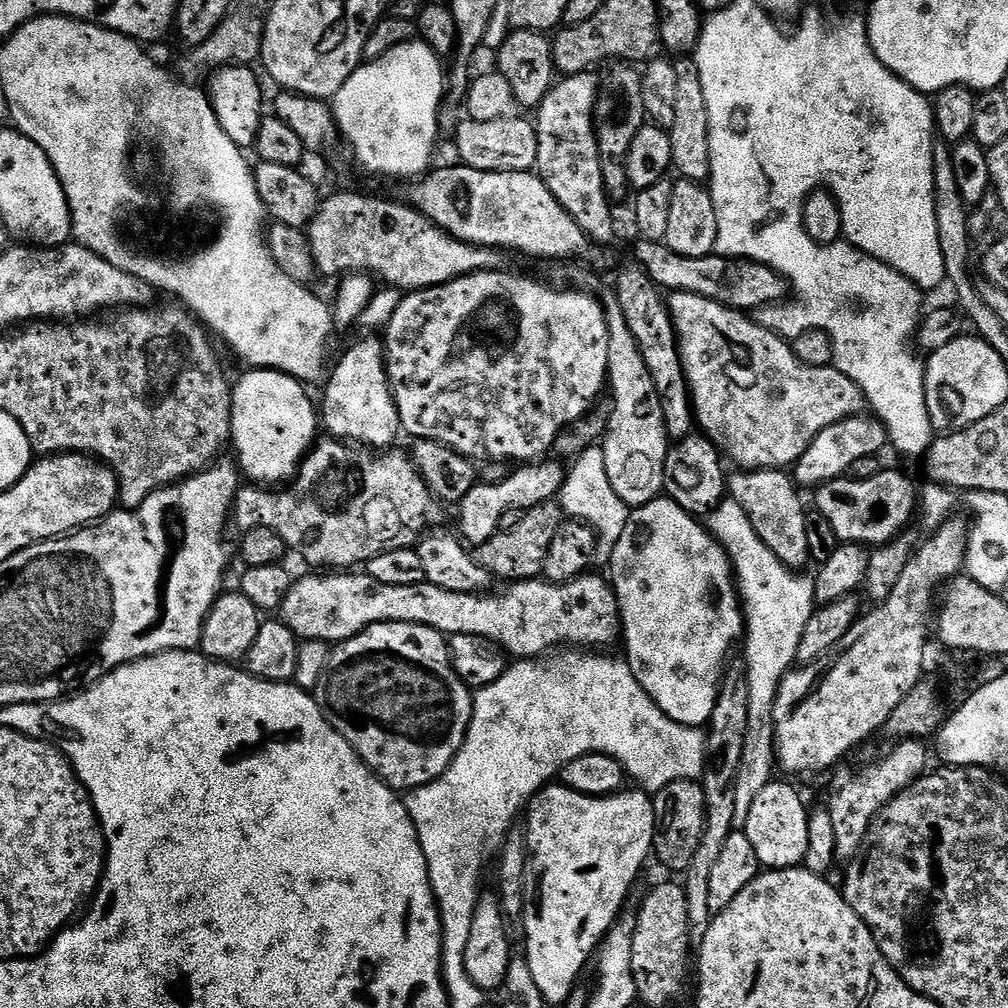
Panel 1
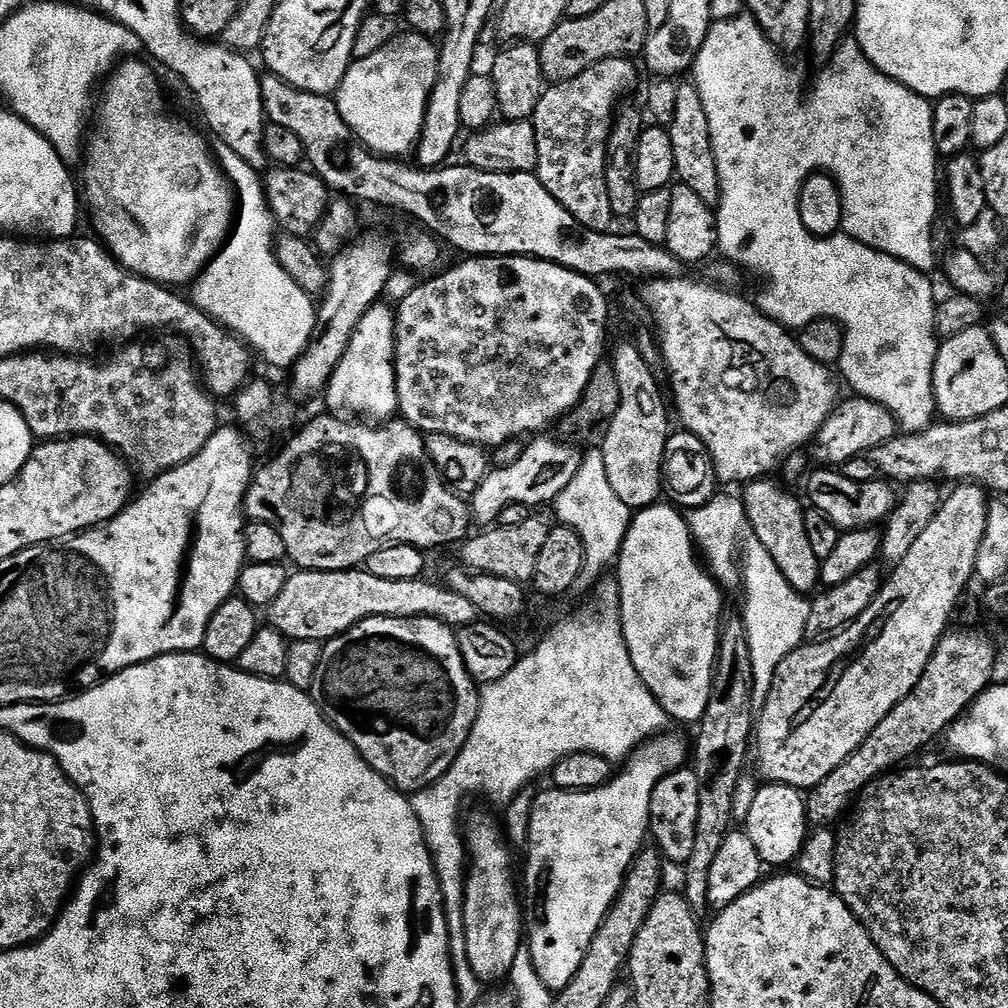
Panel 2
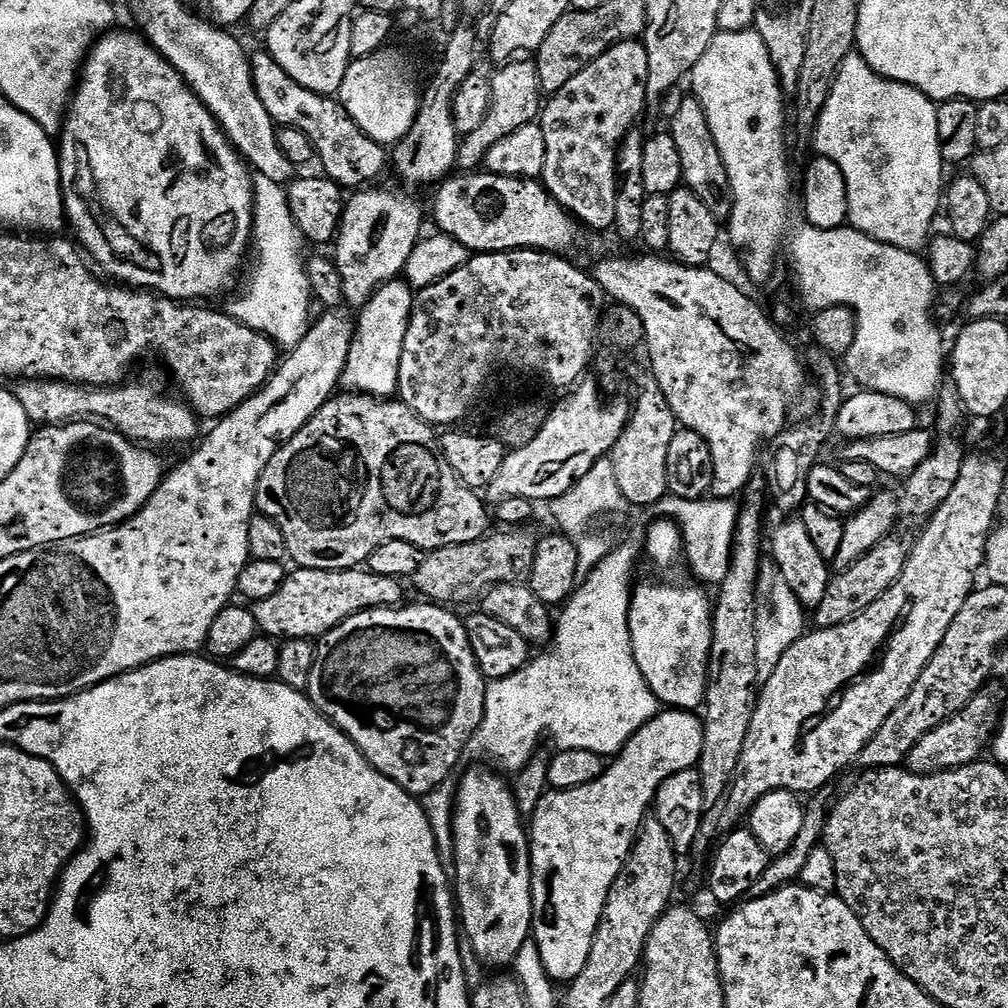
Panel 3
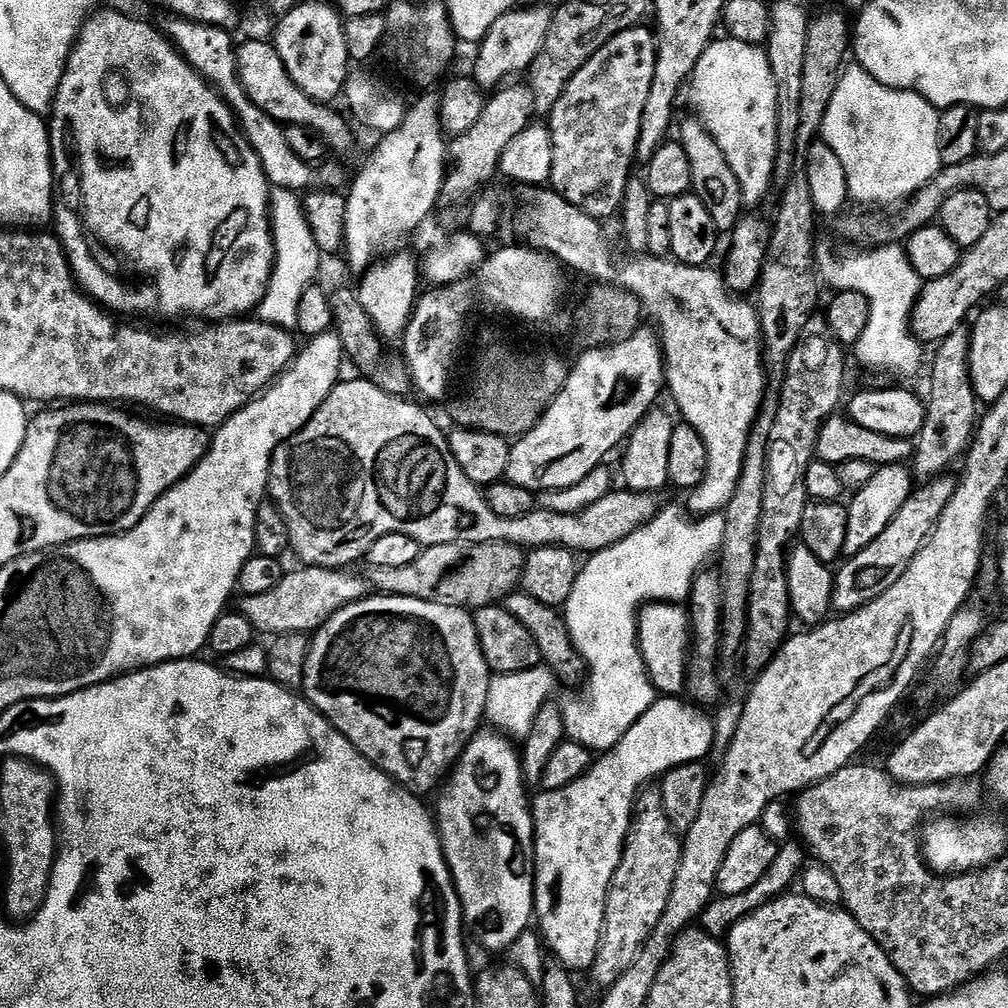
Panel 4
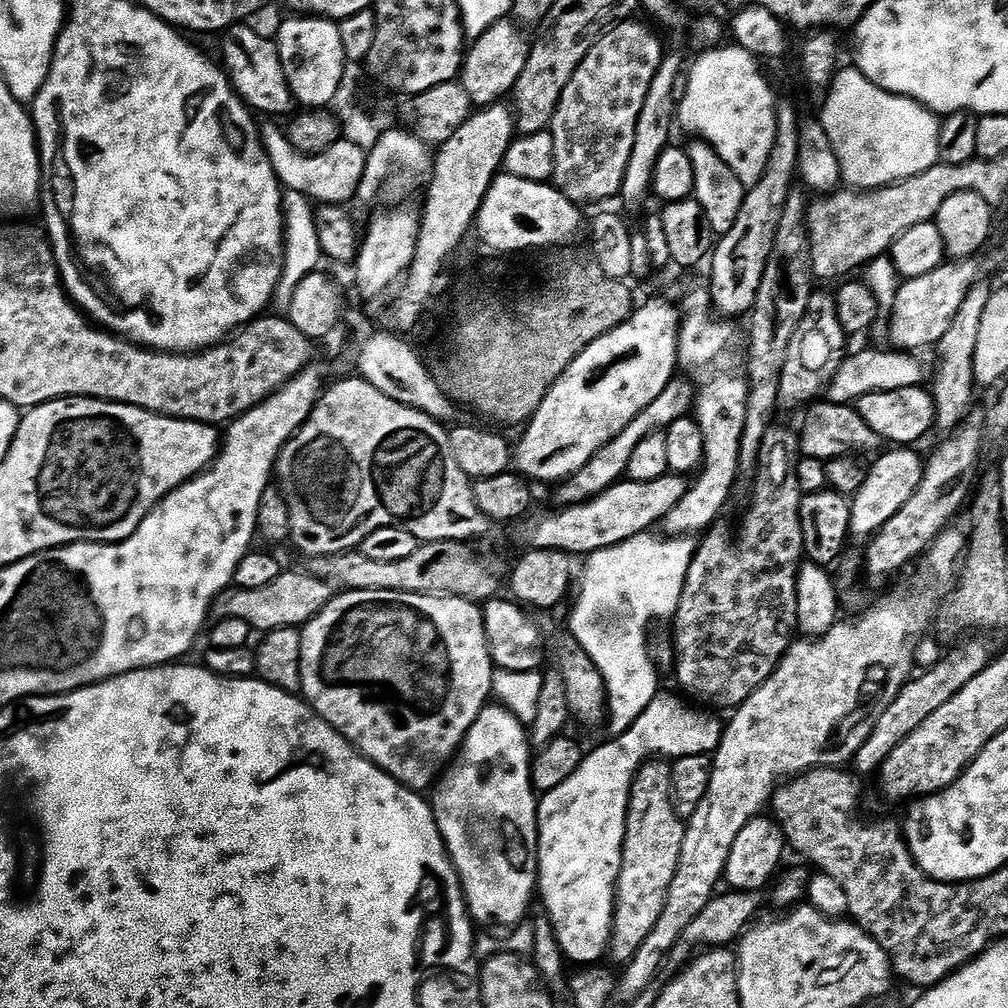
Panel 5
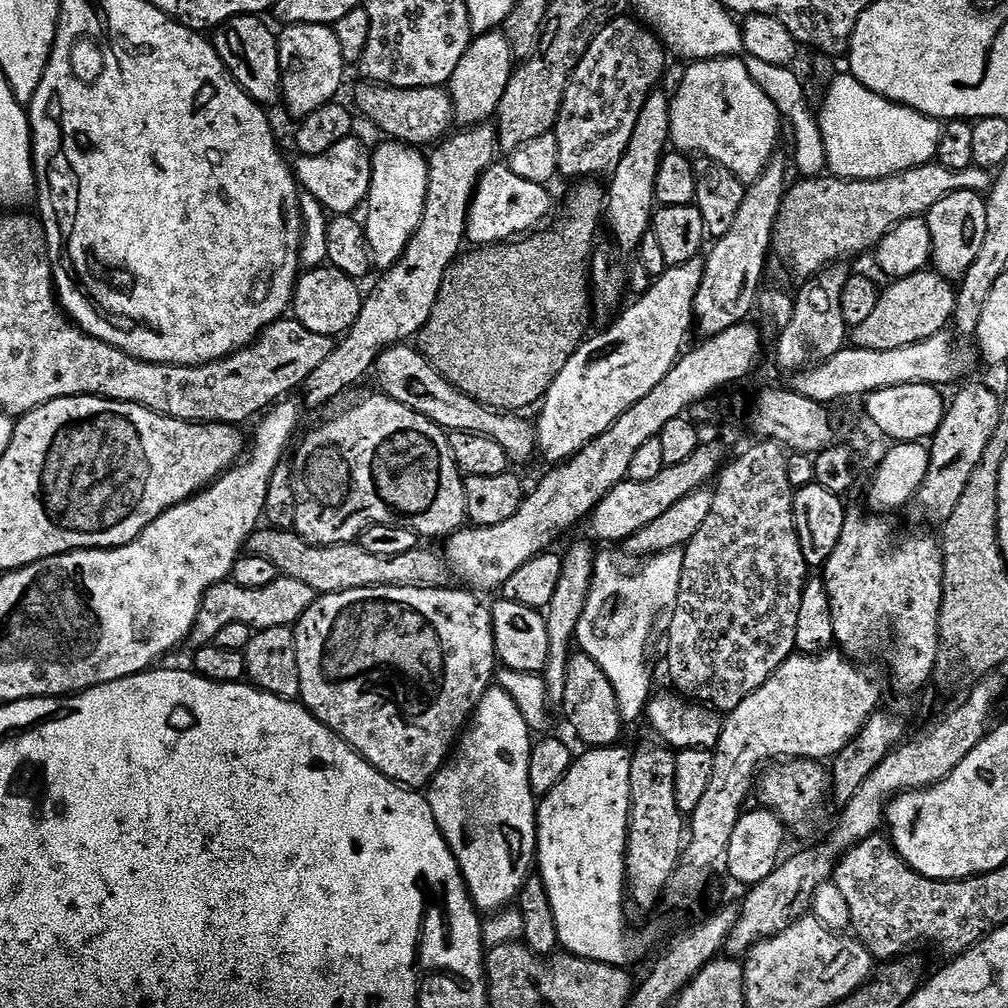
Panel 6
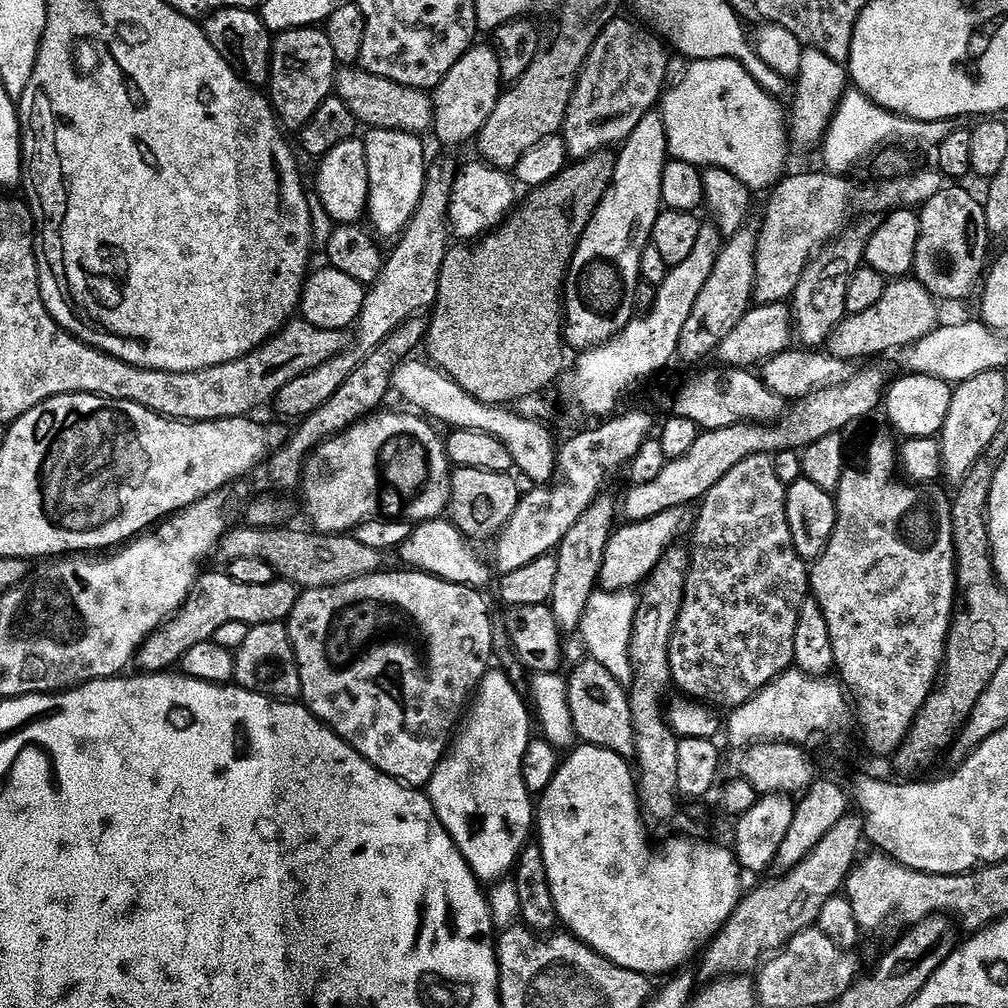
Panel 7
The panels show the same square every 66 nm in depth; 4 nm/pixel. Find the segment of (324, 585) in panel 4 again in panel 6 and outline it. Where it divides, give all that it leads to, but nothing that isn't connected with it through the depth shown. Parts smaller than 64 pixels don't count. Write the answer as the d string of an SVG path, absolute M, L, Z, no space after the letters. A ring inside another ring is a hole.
M279 576L270 586L262 586L259 590L246 590L246 586L238 586L231 582L215 584L206 590L202 606L198 610L198 618L194 622L192 632L186 641L189 649L207 648L217 638L218 633L234 622L242 622L242 626L250 626L254 630L286 626L292 628L306 614L309 606L315 602L318 593L306 582L298 582L289 576Z

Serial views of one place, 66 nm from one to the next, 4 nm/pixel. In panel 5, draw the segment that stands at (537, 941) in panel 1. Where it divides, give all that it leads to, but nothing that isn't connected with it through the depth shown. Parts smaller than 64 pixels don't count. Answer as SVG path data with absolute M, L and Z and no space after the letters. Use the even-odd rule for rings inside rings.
M661 691L642 710L642 714L624 732L597 746L585 755L584 761L554 790L539 797L536 810L540 841L536 847L538 865L538 896L544 899L543 911L554 926L554 934L565 957L576 966L596 966L609 955L612 942L612 915L616 909L616 883L622 866L622 850L628 817L628 799L632 783L641 767L653 758L675 762L687 756L707 756L715 753L724 737L725 725L719 715L689 702L683 695L671 696Z

